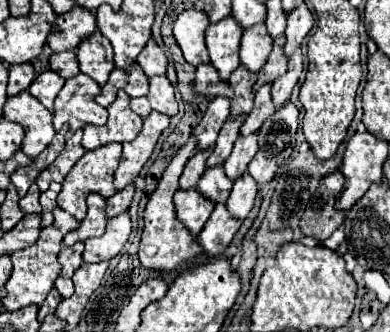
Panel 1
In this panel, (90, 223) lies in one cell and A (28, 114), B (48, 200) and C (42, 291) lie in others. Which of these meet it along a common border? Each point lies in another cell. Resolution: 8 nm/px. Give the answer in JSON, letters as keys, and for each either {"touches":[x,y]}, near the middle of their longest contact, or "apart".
{"A":"apart","B":"apart","C":{"touches":[69,232]}}

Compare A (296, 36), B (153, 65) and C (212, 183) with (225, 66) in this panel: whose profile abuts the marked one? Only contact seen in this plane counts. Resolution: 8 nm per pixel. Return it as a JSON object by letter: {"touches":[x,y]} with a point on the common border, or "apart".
{"A":"apart","B":"apart","C":"apart"}

